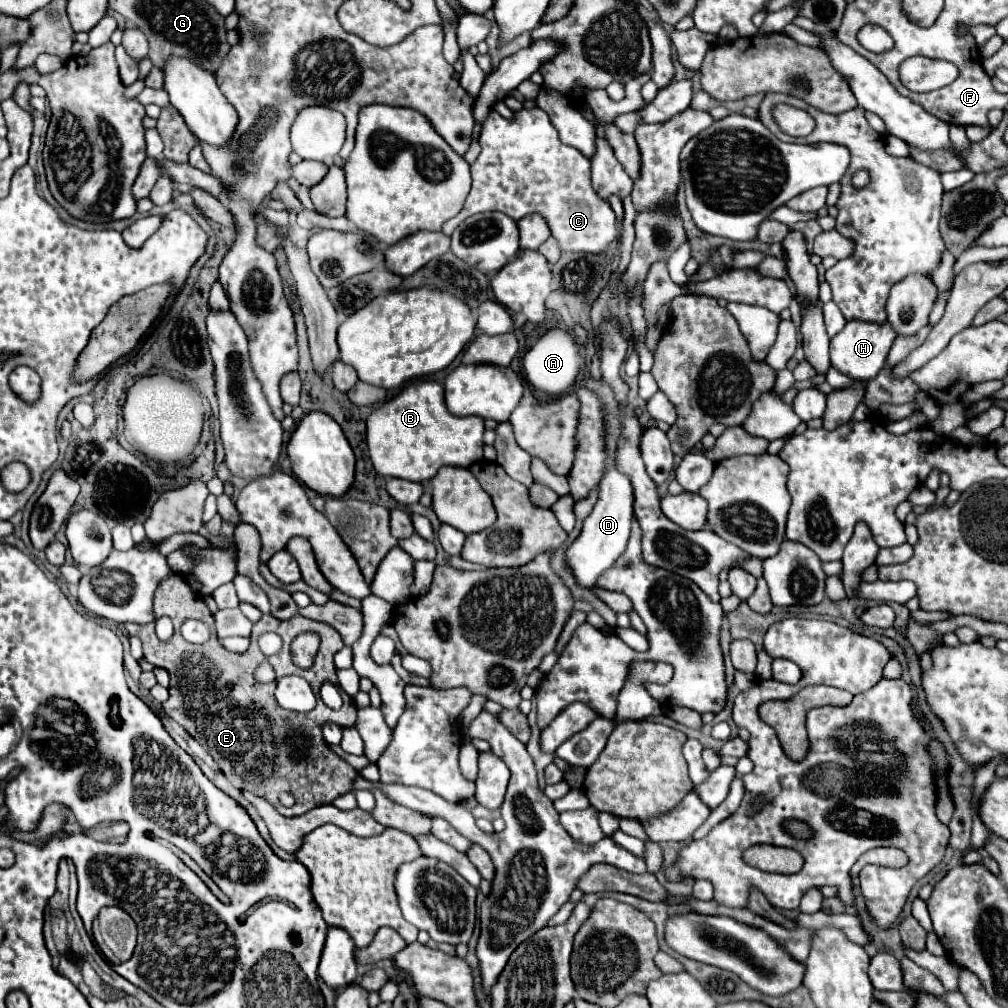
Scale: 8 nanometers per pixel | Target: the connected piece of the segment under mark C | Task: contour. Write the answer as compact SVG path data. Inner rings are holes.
M522 108L516 112L514 120L490 112L478 142L482 152L470 166L472 190L464 208L444 224L444 234L450 236L454 228L472 214L498 210L506 212L512 220L534 212L540 214L562 252L602 254L608 250L610 242L618 238L616 216L610 204L600 200L590 186L590 160L560 142L546 112L540 108Z

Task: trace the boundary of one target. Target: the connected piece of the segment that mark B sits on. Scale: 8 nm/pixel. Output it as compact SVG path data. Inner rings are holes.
M436 380L410 382L392 400L374 408L368 416L366 442L372 464L380 476L430 480L442 466L468 468L482 460L484 420L478 416L452 416L444 404L444 386Z

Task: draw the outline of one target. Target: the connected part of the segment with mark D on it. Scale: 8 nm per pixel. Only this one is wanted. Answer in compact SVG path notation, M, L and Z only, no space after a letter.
M610 468L600 482L600 496L594 510L584 520L578 538L566 550L566 566L582 588L594 588L598 578L608 568L612 568L618 556L622 556L622 552L626 550L626 544L630 538L632 502L634 502L634 496L632 496L630 480L624 474L620 474L616 468Z

